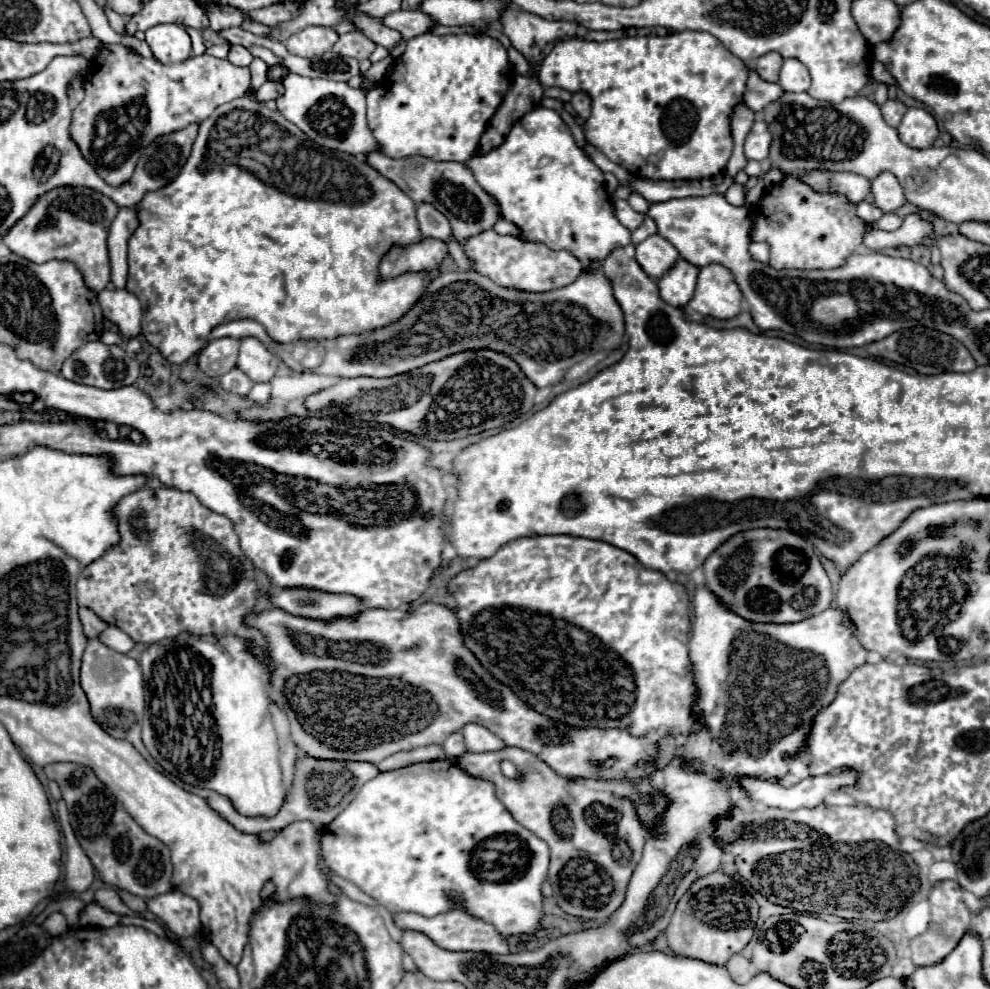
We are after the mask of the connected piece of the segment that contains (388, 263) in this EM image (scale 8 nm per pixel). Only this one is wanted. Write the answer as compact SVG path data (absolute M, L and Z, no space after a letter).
M423 238L409 246L391 246L379 266L379 278L389 280L407 272L433 272L447 256L447 244L437 238Z

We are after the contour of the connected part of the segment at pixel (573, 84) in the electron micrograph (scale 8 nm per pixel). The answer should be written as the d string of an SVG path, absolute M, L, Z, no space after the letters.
M685 30L665 38L623 36L605 42L581 38L561 40L539 66L539 80L543 86L557 86L567 92L587 92L591 96L591 116L581 128L587 144L605 154L611 162L639 178L689 180L721 174L727 166L733 150L729 116L733 106L743 100L747 70L743 60L727 52L715 36Z

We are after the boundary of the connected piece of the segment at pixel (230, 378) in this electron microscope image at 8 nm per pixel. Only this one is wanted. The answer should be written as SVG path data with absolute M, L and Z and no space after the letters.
M233 368L231 372L227 372L227 374L221 376L221 386L223 386L225 390L233 392L233 394L245 396L245 394L249 394L253 382L251 382L239 368Z

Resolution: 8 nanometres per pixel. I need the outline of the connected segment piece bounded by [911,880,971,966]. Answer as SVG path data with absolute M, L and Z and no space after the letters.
M955 880L935 882L929 894L929 904L931 904L929 930L911 940L911 954L913 954L915 966L929 966L929 964L937 964L939 960L943 960L957 946L957 942L961 940L961 936L967 932L971 924L971 912L965 906L963 890Z

